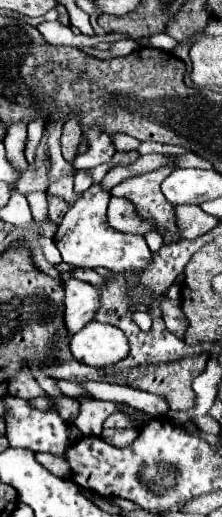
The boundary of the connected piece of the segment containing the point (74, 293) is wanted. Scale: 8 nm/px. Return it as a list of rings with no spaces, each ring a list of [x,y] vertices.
[[[70,278],[64,282],[64,292],[66,292],[66,302],[64,302],[64,326],[66,326],[66,336],[76,334],[88,320],[94,318],[94,312],[98,310],[98,292],[76,278]]]

